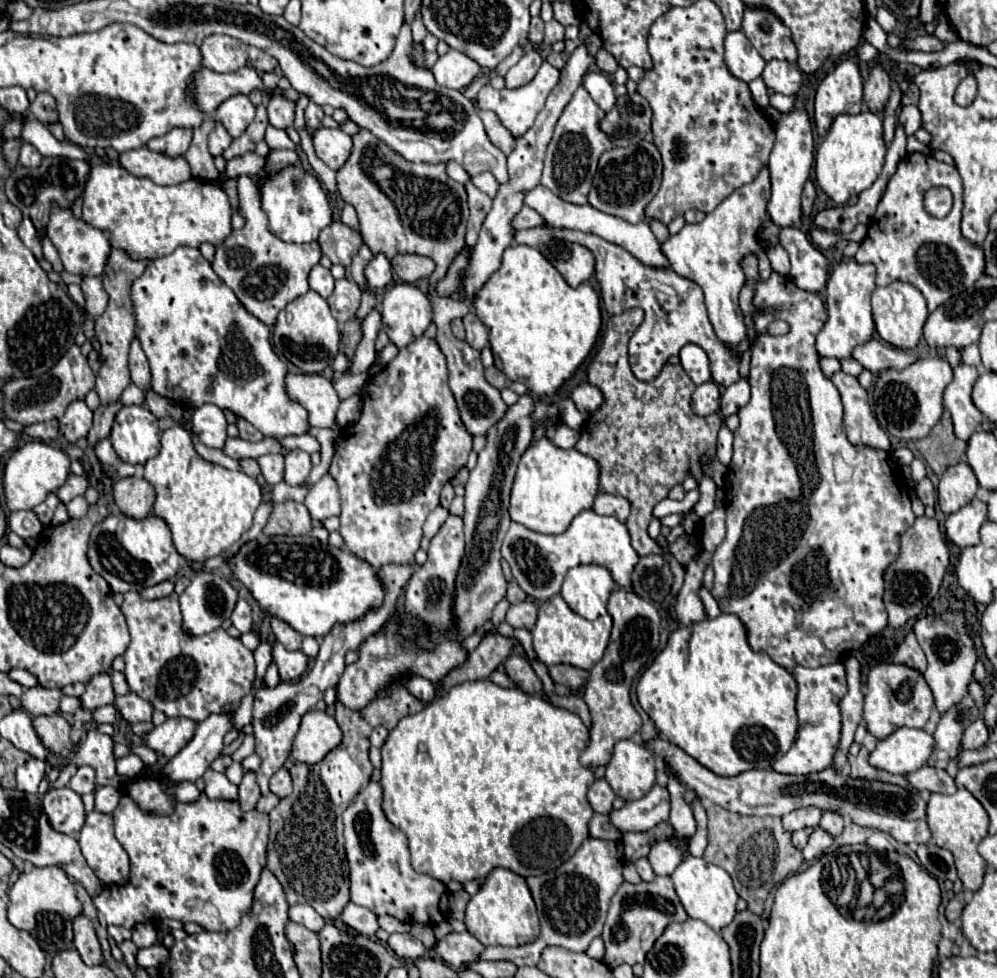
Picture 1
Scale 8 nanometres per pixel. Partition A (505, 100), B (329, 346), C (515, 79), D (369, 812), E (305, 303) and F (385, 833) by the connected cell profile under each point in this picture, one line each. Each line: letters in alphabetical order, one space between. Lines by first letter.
A
B E
C
D F

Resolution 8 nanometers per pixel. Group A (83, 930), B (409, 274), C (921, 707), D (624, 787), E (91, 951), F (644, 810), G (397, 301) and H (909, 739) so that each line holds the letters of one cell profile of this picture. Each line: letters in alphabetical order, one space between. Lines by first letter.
A E
B
C
D
F
G
H

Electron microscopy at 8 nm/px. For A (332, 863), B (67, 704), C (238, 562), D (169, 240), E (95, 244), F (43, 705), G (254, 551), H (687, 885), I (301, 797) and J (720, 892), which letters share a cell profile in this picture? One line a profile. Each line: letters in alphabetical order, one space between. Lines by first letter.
A I
B
C G
D
E
F
H J

